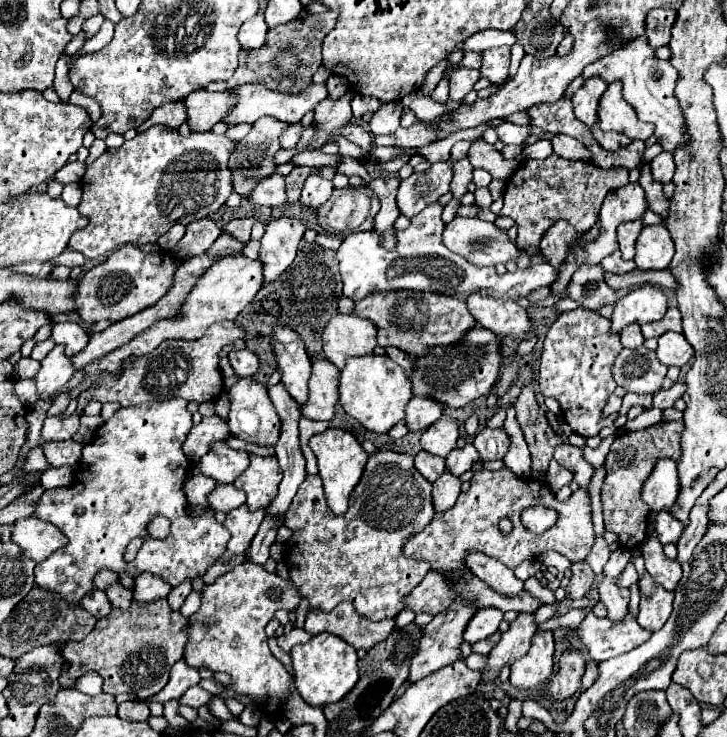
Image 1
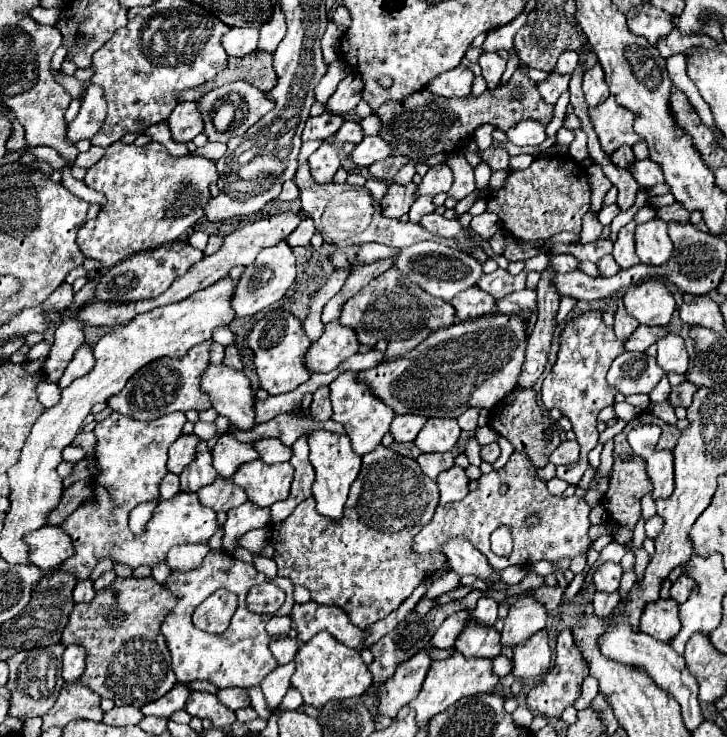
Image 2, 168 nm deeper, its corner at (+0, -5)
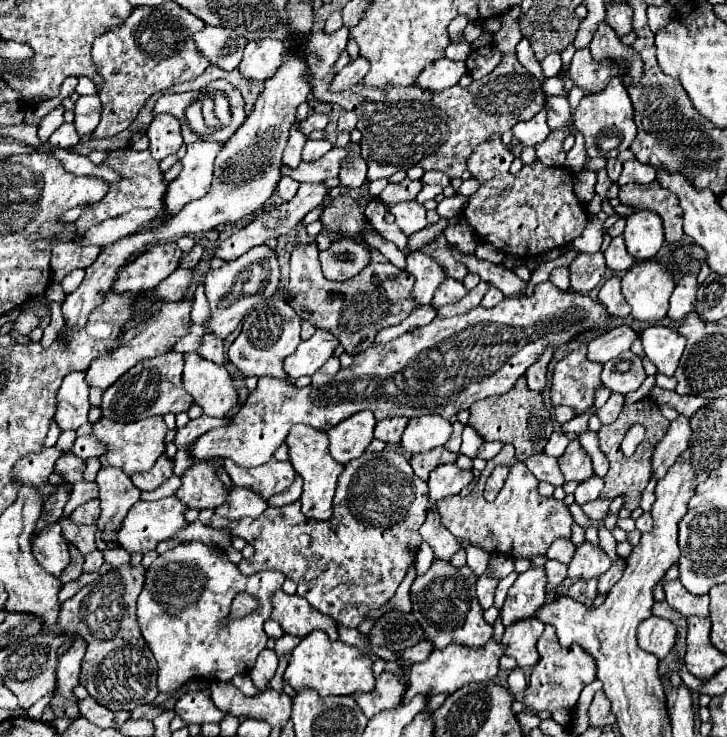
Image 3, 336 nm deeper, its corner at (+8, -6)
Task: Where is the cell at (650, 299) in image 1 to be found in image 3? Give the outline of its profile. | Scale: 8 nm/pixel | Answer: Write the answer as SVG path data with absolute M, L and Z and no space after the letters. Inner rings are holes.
M657 261L635 263L621 279L621 293L631 307L631 317L649 325L665 319L673 287L673 275Z

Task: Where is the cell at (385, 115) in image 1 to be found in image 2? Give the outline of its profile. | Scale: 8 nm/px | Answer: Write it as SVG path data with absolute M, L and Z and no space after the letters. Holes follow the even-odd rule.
M371 114L361 120L361 126L363 126L365 136L375 136L379 132L379 118L375 118L375 114Z

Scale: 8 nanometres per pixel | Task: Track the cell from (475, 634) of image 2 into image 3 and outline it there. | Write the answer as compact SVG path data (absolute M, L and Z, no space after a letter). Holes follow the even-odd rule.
M435 559L433 567L413 583L413 615L423 625L425 639L429 639L435 649L445 649L449 643L459 643L465 647L483 647L491 639L493 627L483 619L483 611L475 595L475 581L477 577L467 565L455 569L451 563Z

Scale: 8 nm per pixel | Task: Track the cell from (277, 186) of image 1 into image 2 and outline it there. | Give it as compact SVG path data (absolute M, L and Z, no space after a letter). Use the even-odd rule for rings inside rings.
M287 180L287 182L283 184L283 190L281 190L281 194L279 194L277 200L281 200L281 202L291 202L291 200L297 200L297 198L299 198L299 190L297 190L295 180Z

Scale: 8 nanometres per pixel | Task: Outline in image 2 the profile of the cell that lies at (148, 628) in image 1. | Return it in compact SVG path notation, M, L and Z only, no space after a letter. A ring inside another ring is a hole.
M115 578L113 584L95 594L93 602L75 604L63 630L63 646L79 644L87 650L83 684L101 698L111 698L115 706L145 706L165 696L175 686L171 654L161 634L161 622L177 604L177 598L149 578Z

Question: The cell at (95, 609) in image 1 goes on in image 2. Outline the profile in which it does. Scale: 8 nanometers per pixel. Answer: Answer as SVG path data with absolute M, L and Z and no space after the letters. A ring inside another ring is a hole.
M91 580L77 582L77 586L73 590L73 600L75 602L91 602L93 596L95 596L95 590L93 590L93 582Z

